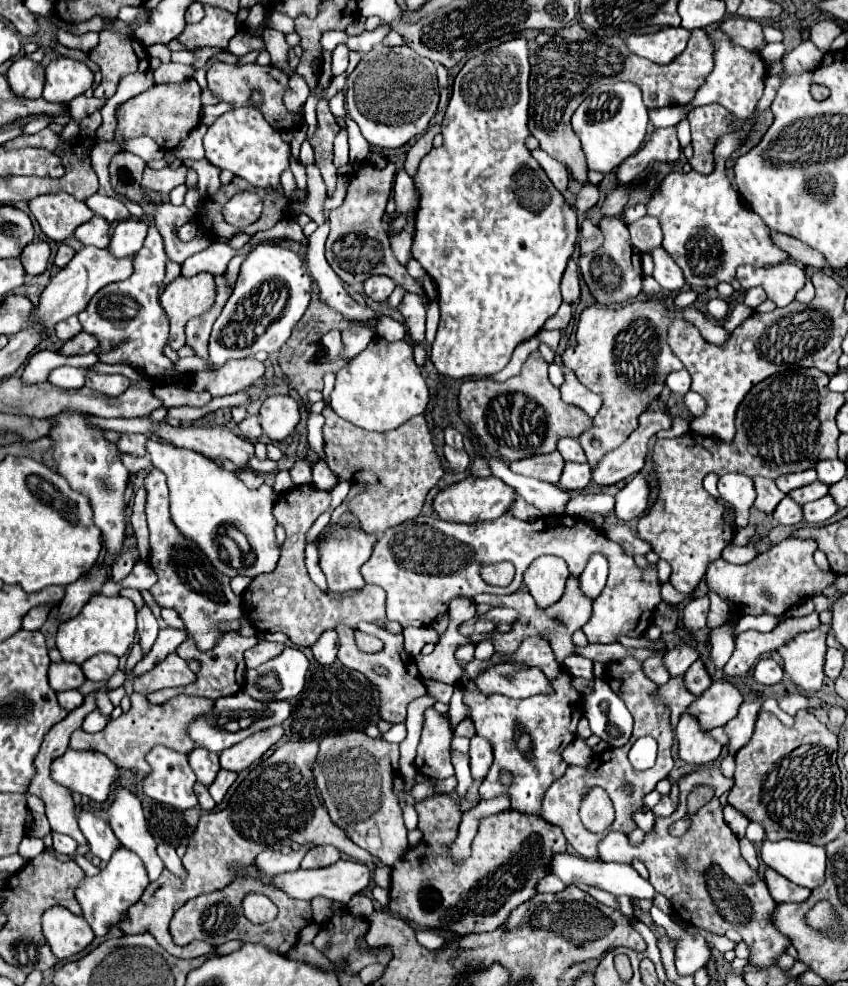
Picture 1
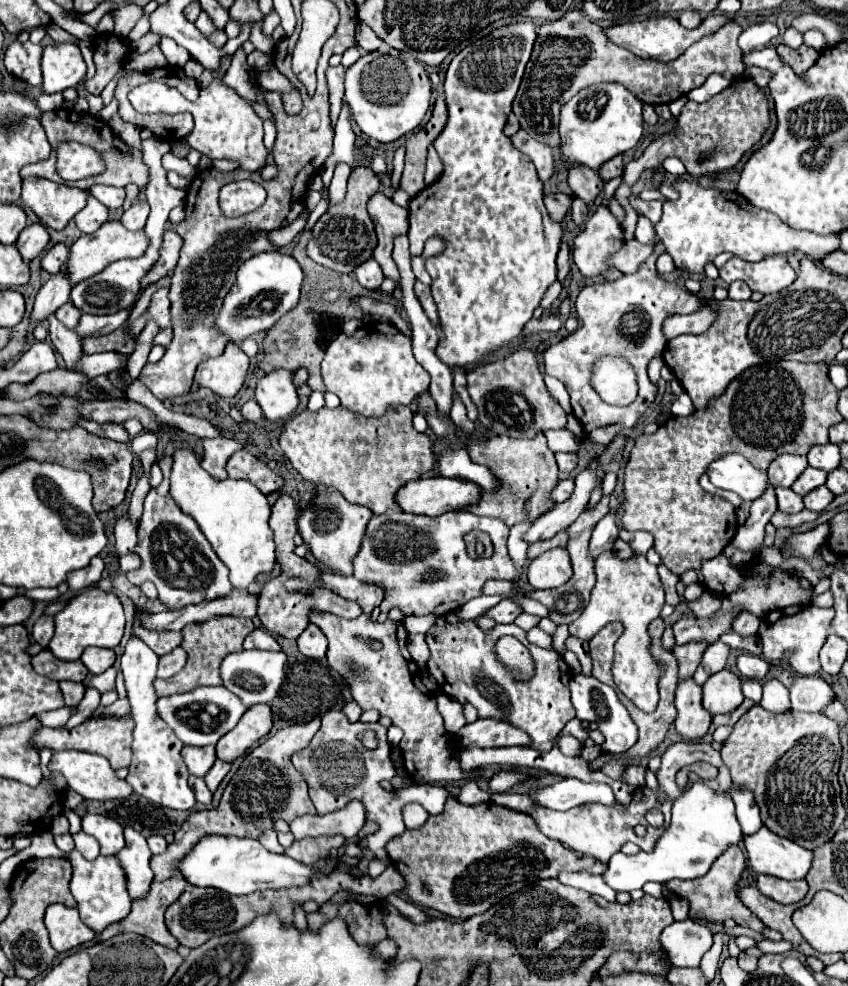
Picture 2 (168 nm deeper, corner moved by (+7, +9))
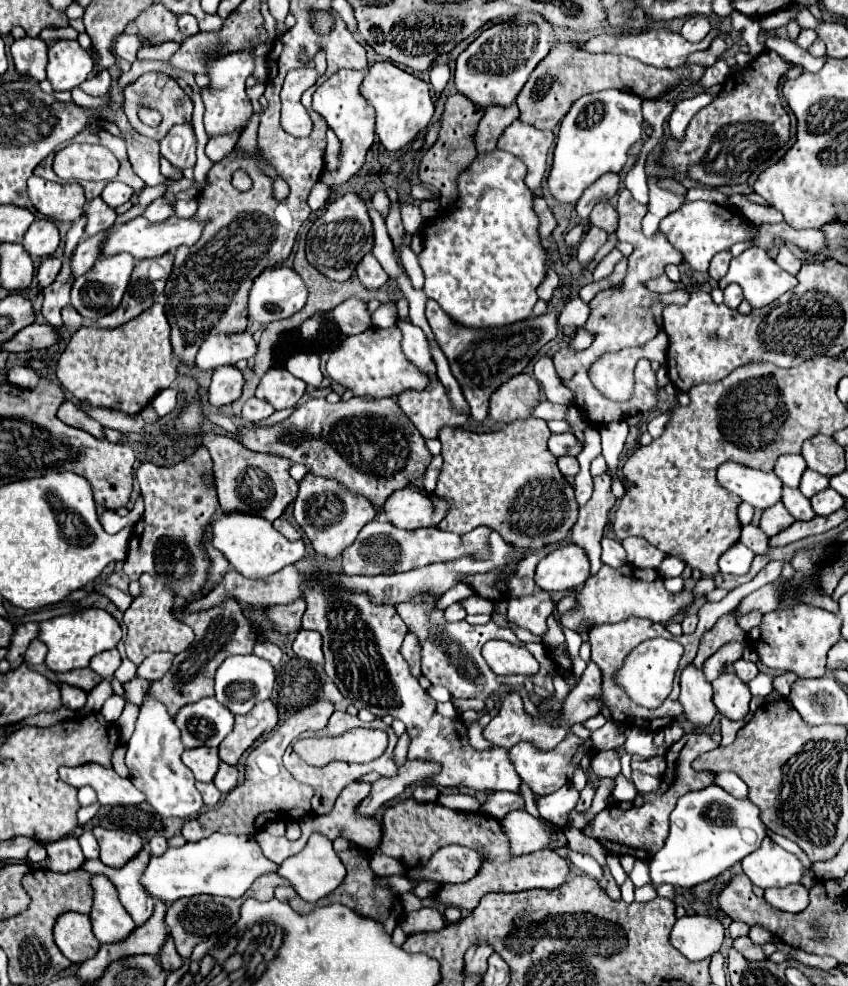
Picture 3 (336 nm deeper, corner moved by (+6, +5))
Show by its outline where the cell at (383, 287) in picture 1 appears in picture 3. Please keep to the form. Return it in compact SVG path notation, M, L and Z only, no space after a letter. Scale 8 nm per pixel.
M367 254L359 264L357 264L357 276L361 280L361 284L369 290L377 290L387 282L387 274L381 268L381 264L377 262L377 258L373 258L373 254Z

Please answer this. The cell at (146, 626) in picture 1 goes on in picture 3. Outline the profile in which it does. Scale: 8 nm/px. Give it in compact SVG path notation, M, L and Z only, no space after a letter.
M145 696L139 718L135 724L135 732L129 740L127 748L127 768L129 780L147 796L147 802L161 814L161 816L175 816L175 818L189 818L203 810L203 798L195 788L193 772L181 762L185 746L181 744L179 730L171 716L167 714L165 706L151 696Z

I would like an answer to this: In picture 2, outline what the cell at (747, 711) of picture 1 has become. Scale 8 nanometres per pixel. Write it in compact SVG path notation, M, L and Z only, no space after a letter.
M744 680L742 682L742 692L744 692L744 698L760 702L760 698L762 698L762 684L758 680Z

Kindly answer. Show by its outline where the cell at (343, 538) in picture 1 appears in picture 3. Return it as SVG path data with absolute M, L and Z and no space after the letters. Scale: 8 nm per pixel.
M307 474L301 482L299 496L293 502L295 522L311 540L317 554L325 558L337 558L349 544L355 542L359 530L375 518L375 506L361 494L349 494L345 486L333 482L331 478L321 478L317 474Z

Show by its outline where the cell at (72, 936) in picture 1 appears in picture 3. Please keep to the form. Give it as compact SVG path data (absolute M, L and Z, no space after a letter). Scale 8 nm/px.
M67 912L57 920L55 944L59 946L63 956L75 964L93 958L93 954L97 954L101 946L93 936L89 916L77 912Z

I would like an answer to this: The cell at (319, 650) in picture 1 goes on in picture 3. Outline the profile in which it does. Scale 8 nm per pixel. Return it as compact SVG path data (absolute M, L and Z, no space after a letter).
M301 630L293 642L293 650L299 658L305 658L313 664L323 664L323 650L321 650L321 634L313 630Z

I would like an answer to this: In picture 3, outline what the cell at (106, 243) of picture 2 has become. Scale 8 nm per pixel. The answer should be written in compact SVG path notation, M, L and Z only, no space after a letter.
M173 216L165 222L149 222L145 218L135 218L127 224L117 226L111 232L111 236L107 238L107 242L103 246L103 256L113 256L113 254L119 254L119 252L129 252L137 260L163 256L165 252L175 252L177 246L193 246L201 238L203 228L205 228L205 222L197 222L193 218Z

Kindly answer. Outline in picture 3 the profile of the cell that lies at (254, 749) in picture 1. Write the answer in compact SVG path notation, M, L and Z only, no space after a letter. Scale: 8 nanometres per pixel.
M259 702L249 714L235 716L233 732L227 734L227 738L219 746L219 756L227 764L237 764L241 754L253 746L253 742L267 732L273 730L277 724L277 706L269 702Z

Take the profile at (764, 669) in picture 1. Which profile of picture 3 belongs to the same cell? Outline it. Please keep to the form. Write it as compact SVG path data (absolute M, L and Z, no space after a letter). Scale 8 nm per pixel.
M737 660L735 664L735 674L743 680L743 682L751 682L757 674L759 674L759 668L755 662L747 662L747 660Z

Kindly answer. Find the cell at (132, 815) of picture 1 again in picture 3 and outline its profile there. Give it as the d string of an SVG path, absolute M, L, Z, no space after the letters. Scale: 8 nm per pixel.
M145 846L123 868L109 868L105 864L99 864L99 860L87 860L83 864L83 868L87 872L105 874L113 882L113 886L119 892L119 900L121 900L123 908L129 912L129 916L133 918L133 922L137 926L141 926L149 920L149 916L153 914L153 904L155 904L155 900L149 894L145 894L145 890L139 884L139 878L143 874L147 862L149 862L149 850Z

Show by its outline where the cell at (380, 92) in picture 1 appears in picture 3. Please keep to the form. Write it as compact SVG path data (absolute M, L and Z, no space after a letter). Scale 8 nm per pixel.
M377 62L373 68L365 72L365 80L361 84L361 94L373 104L377 110L377 136L381 138L381 144L389 152L399 152L407 144L411 144L417 134L429 124L433 118L435 106L431 102L429 84L415 78L413 74L397 68L391 62Z

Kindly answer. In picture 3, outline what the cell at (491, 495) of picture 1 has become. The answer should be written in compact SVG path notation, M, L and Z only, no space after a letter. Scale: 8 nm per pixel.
M415 486L393 492L383 506L387 520L403 530L437 526L447 514L447 508L449 504L445 500Z

